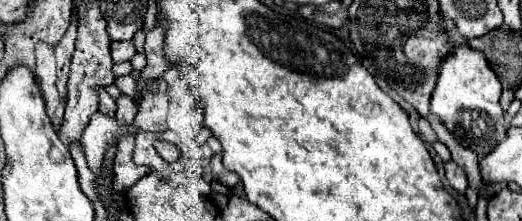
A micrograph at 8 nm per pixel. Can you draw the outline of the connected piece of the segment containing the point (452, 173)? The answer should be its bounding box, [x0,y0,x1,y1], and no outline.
[445,160,467,194]

